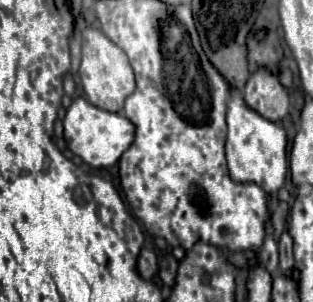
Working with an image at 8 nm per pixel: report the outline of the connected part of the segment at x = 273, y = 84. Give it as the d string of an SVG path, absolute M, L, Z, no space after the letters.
M264 67L250 75L242 91L242 97L252 111L260 113L272 123L278 123L288 115L288 107L290 107L288 89L282 87L278 77L266 71Z

